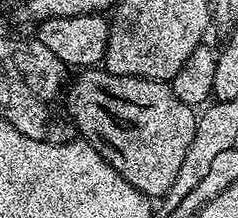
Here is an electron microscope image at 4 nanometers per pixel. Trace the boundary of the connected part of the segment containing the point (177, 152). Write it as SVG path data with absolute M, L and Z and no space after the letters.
M87 67L76 73L66 86L65 101L67 97L70 124L79 128L78 136L88 141L125 183L137 187L148 199L166 197L181 163L185 163L185 151L193 143L196 110L181 103L165 81L113 75L102 67Z

